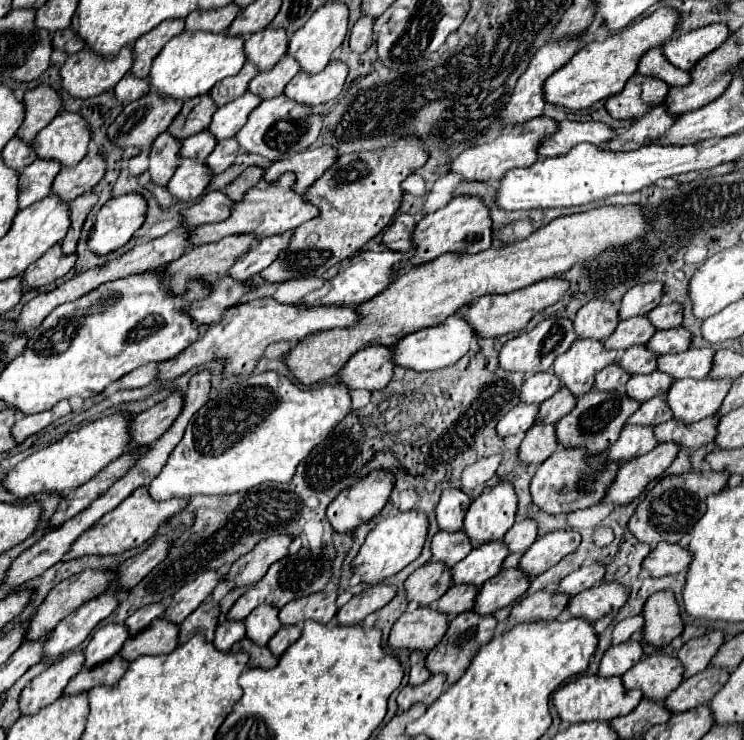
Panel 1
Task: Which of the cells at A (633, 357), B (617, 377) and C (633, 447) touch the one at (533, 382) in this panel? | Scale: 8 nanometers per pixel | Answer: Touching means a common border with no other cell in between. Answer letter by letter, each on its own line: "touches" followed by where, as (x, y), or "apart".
A: apart
B: apart
C: apart

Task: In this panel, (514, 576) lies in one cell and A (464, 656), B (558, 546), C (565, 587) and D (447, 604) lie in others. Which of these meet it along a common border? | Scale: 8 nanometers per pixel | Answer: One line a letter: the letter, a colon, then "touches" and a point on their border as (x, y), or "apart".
A: touches (481, 615)
B: touches (522, 573)
C: apart
D: touches (474, 598)

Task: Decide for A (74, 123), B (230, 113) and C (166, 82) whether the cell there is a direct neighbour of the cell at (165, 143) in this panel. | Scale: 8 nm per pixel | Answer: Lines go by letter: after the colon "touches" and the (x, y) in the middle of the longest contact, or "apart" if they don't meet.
A: apart
B: apart
C: apart

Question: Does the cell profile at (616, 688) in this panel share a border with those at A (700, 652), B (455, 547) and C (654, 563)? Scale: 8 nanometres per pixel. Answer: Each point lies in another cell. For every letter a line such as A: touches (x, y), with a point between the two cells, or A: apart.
A: apart
B: apart
C: apart

